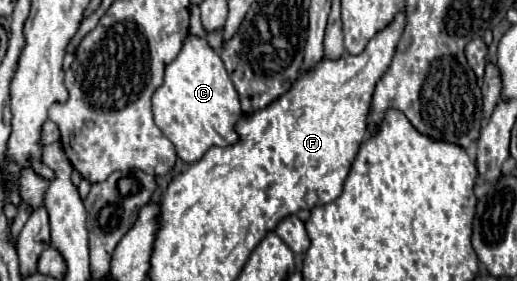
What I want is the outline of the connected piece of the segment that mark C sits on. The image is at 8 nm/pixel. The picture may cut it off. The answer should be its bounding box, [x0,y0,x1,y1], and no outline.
[153,35,243,163]

